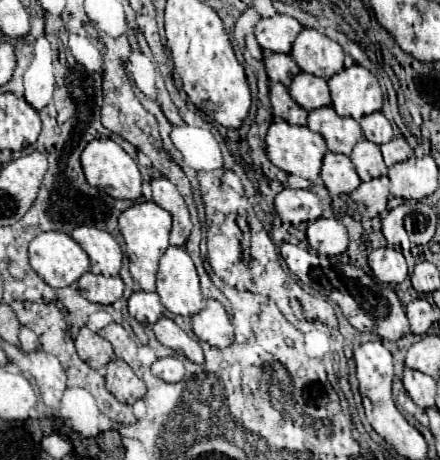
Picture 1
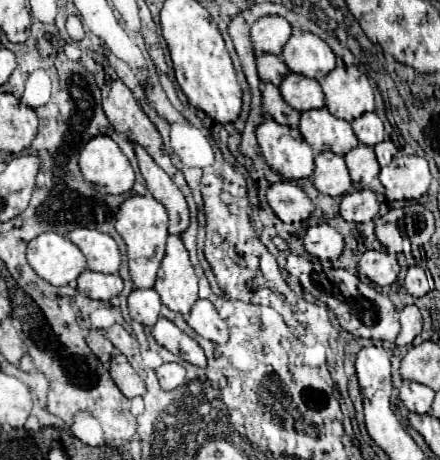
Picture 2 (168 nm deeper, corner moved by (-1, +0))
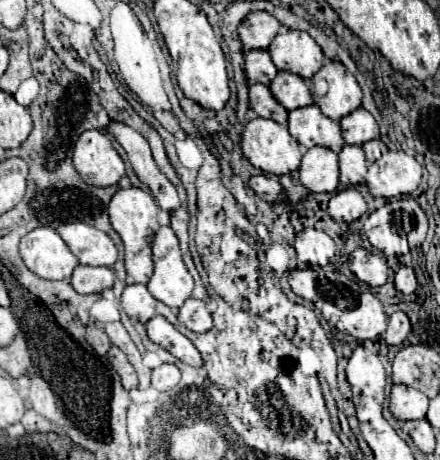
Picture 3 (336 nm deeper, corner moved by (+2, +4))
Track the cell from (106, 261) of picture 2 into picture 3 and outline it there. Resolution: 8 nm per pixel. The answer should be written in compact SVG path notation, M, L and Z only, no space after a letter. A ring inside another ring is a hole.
M78 221L72 225L60 225L58 233L82 265L112 267L116 263L118 249L104 231Z

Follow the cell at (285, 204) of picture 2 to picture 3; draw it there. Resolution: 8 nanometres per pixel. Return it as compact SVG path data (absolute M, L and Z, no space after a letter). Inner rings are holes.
M266 175L250 177L248 187L250 187L260 199L264 199L264 201L268 201L268 203L278 201L278 197L282 195L282 185L280 185L278 181L274 181L274 179L266 177Z

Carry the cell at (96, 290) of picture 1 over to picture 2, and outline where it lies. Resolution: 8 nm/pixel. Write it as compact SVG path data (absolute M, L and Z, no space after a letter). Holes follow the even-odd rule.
M83 271L77 279L77 291L81 295L87 295L89 299L109 301L111 297L119 295L123 291L123 281L119 275L105 275L95 271Z

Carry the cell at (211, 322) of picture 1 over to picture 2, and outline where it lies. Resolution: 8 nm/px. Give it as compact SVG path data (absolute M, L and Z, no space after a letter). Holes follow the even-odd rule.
M199 299L189 317L187 317L189 327L199 333L201 337L213 341L213 343L227 343L229 339L229 329L227 323L219 317L215 305L209 299Z

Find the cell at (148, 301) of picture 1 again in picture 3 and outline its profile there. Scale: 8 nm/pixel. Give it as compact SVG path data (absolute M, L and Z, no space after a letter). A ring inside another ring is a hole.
M128 285L122 293L122 307L130 319L146 323L154 317L156 299L148 293L146 285Z

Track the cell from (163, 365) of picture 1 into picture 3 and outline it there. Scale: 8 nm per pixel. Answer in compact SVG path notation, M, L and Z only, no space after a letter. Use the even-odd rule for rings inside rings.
M160 365L152 371L152 387L158 391L170 391L180 381L180 369L176 365Z

